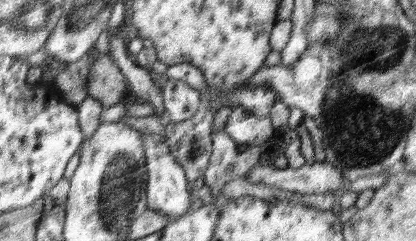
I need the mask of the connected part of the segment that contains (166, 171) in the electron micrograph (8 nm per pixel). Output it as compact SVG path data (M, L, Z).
M143 133L144 154L147 156L148 168L148 206L150 210L163 212L165 215L171 216L174 220L187 213L193 201L189 191L190 183L185 178L183 167L179 162L175 163L175 159L169 153L167 142L159 141L157 135L145 135Z

